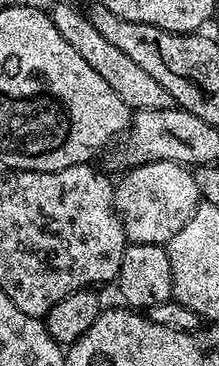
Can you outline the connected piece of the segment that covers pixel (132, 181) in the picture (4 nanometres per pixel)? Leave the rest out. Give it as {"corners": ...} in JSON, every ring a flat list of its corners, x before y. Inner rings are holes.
{"corners":[[151,160,148,164,140,164,136,168,129,168,123,173,124,176,114,188,114,207,116,215,119,216,120,221,124,224,124,235,131,243,134,244,163,244,167,245,170,238,174,238,174,234,178,234,178,230,182,230,182,226,186,226,186,222,190,222,190,218,194,214,197,204,201,203,200,195,198,194,198,186,196,185,195,175,185,165,175,164,169,160]]}

